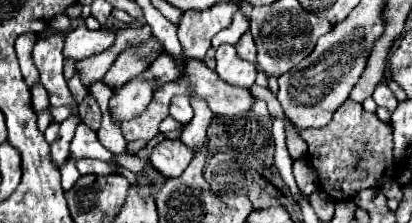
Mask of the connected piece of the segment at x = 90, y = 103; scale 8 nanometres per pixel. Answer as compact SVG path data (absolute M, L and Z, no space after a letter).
M88 94L82 104L80 104L80 116L82 120L88 124L88 128L92 128L94 132L98 132L100 128L100 120L102 120L102 110L98 106L98 102Z

